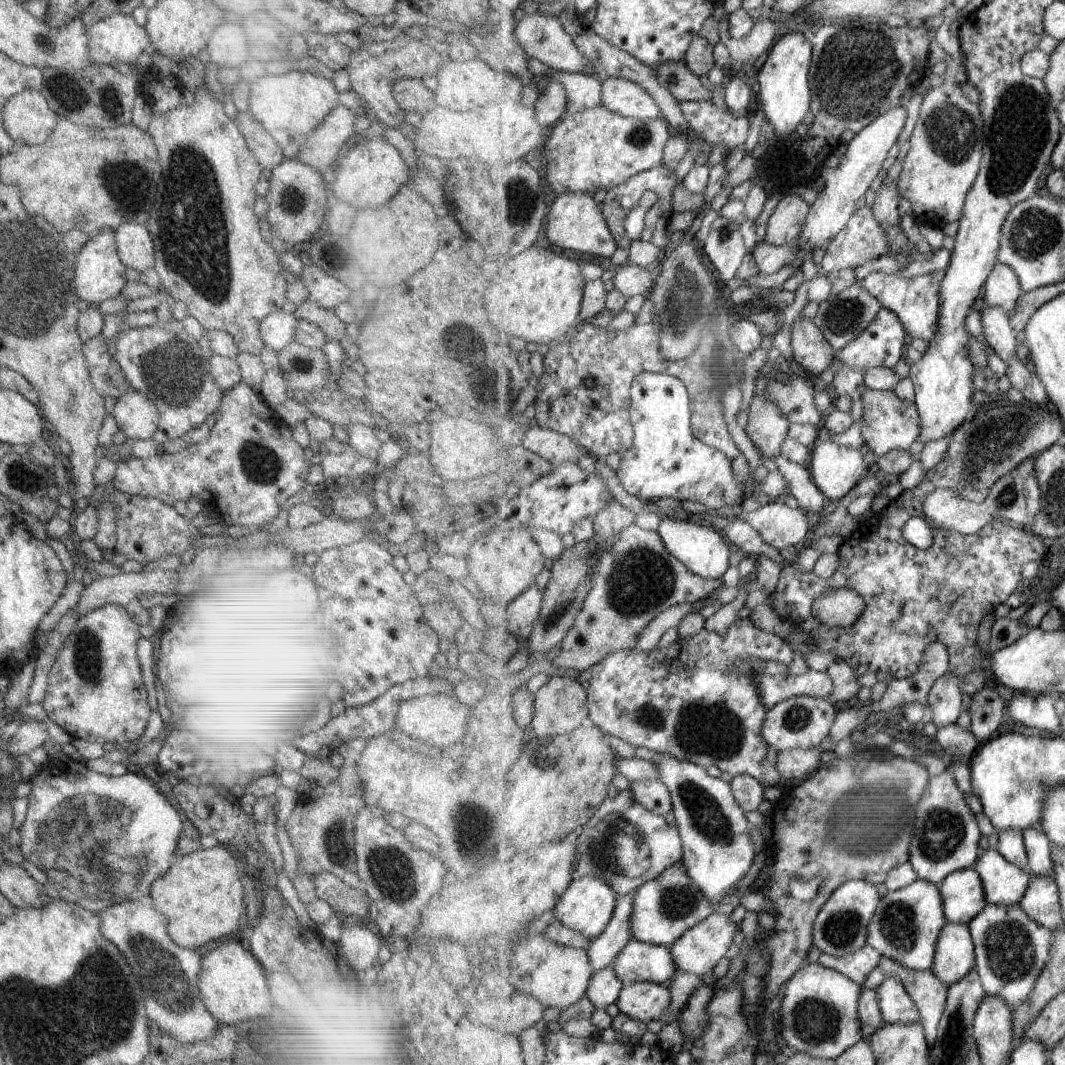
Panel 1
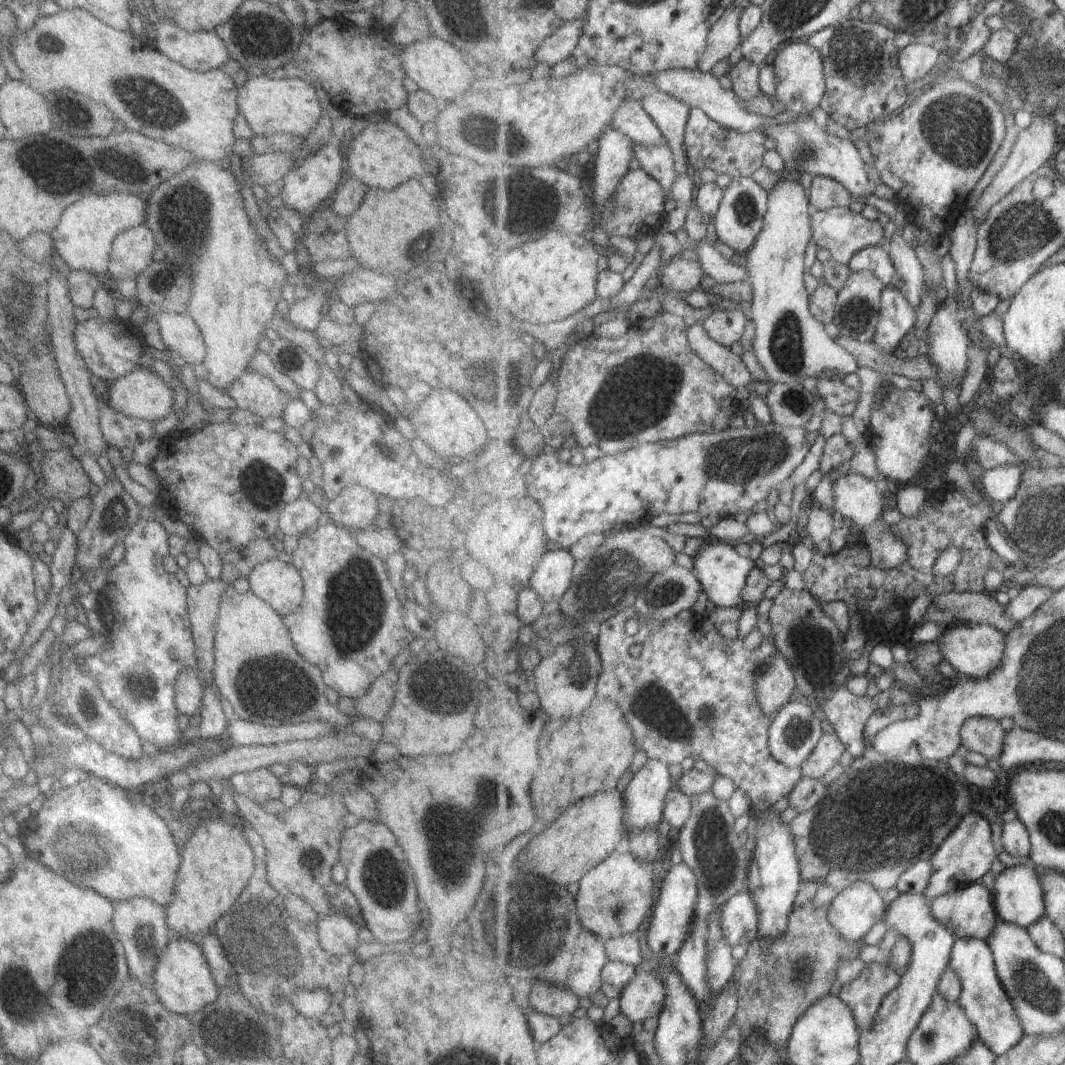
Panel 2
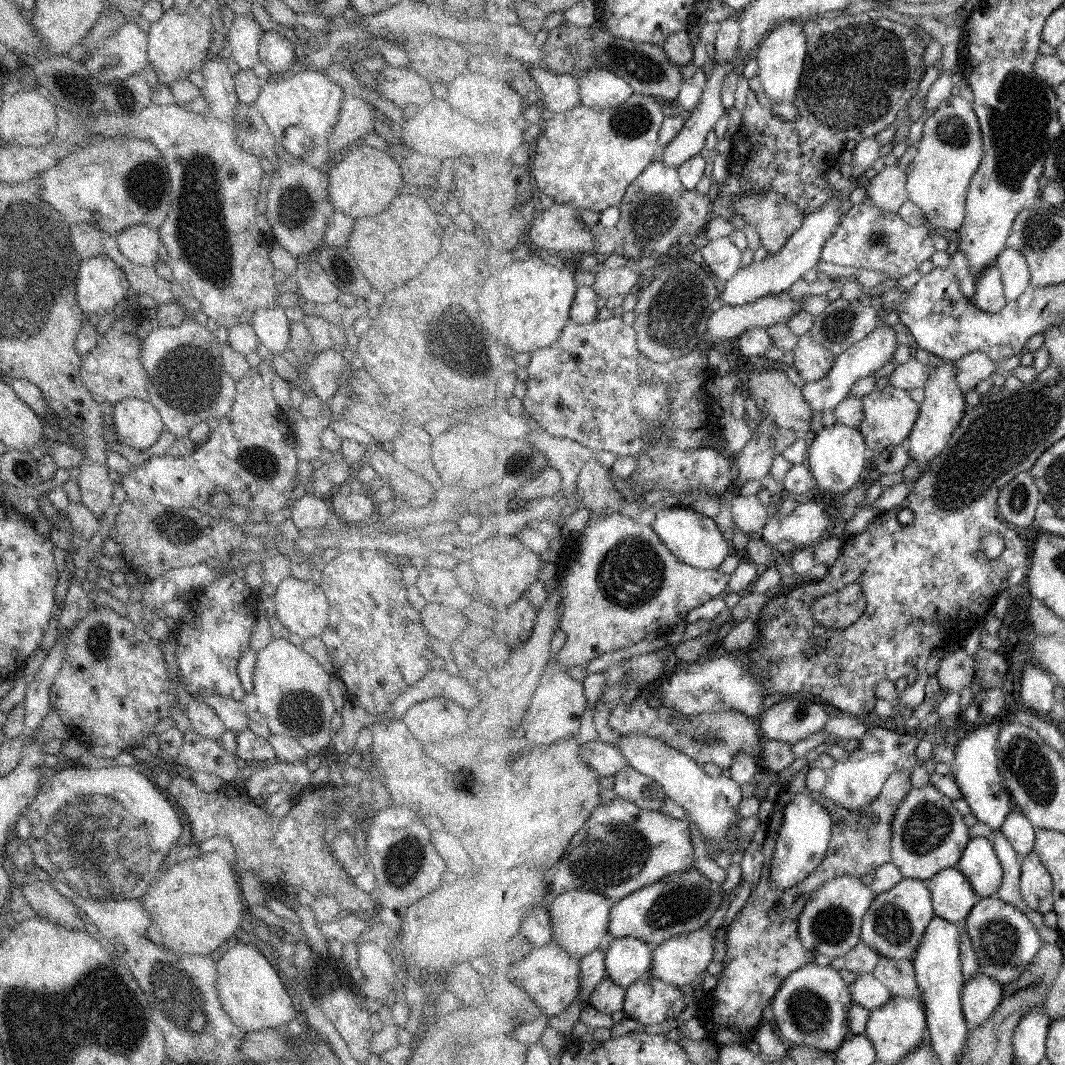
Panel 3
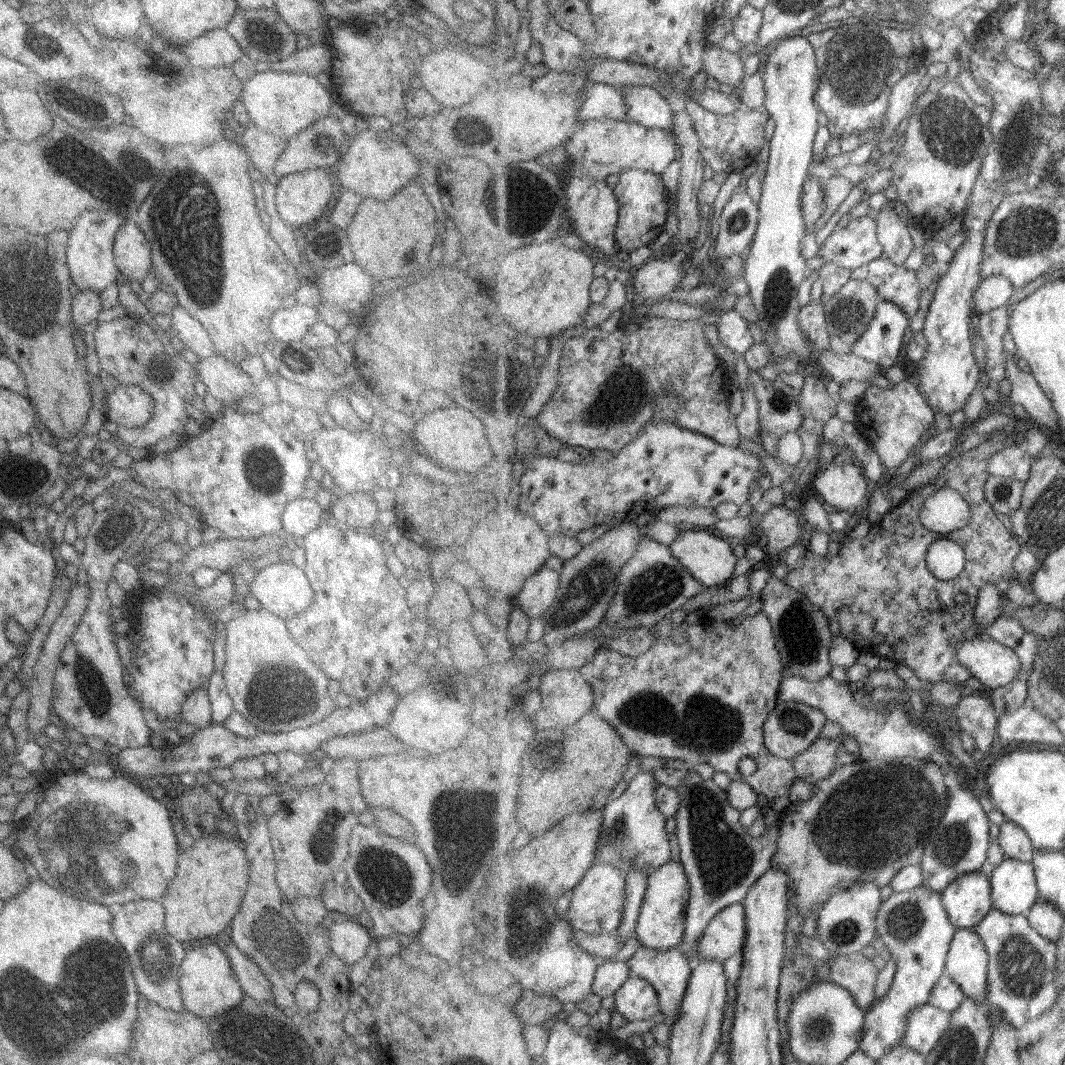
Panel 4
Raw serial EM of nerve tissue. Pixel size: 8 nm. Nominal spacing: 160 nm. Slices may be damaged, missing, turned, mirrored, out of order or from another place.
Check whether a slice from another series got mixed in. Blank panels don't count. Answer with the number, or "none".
none

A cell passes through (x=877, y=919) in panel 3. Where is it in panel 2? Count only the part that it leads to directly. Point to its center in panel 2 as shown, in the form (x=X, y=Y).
(x=885, y=1044)

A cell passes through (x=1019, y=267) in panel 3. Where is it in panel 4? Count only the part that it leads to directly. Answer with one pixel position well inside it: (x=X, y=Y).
(x=996, y=291)

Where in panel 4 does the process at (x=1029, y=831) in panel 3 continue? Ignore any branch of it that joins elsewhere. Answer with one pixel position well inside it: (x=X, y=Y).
(x=1055, y=873)

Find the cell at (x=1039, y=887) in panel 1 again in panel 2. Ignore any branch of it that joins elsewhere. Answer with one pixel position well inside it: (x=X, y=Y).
(x=1047, y=935)

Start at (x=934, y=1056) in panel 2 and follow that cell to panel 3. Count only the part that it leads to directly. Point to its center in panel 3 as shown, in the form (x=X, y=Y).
(x=868, y=991)

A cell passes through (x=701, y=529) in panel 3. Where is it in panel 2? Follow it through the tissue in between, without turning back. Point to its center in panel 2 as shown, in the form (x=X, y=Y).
(x=724, y=573)

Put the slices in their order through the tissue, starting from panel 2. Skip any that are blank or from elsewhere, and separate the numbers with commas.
2, 4, 1, 3

